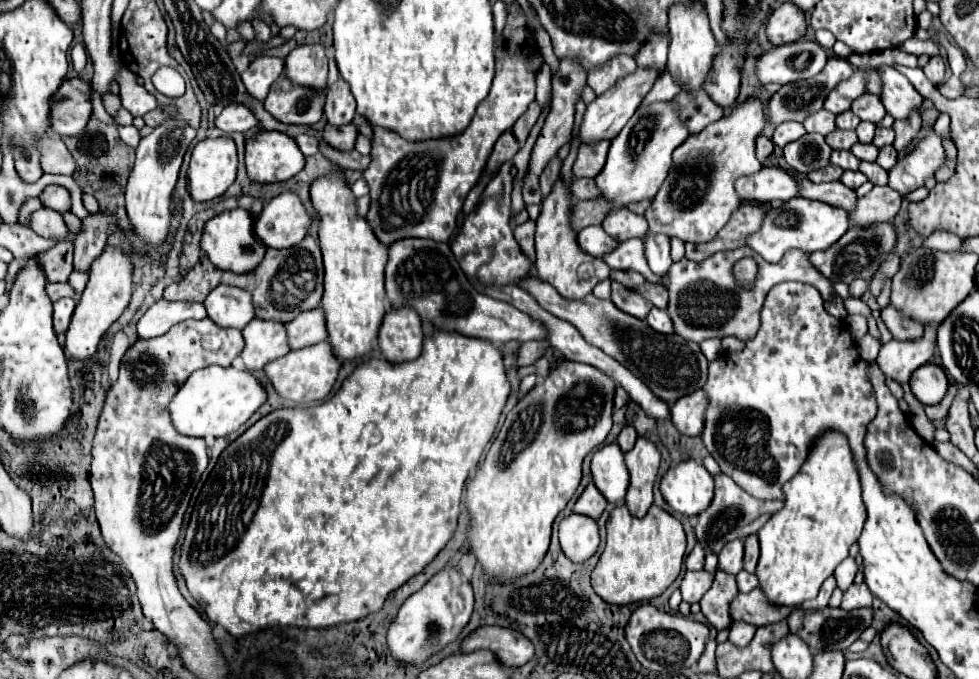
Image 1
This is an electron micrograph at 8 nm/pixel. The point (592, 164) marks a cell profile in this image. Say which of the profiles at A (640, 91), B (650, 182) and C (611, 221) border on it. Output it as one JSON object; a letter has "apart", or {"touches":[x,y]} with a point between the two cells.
{"A":{"touches":[596,142]},"B":{"touches":[605,159]},"C":"apart"}

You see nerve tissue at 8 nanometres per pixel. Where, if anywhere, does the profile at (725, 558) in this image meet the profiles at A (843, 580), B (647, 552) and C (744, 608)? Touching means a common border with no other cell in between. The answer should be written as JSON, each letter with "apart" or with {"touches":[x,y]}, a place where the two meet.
{"A":"apart","B":"apart","C":"apart"}

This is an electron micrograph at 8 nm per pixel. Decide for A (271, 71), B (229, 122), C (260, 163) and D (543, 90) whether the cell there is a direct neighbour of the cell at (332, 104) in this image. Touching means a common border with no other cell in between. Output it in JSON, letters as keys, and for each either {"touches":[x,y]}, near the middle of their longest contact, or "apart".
{"A":"apart","B":"apart","C":"apart","D":"apart"}

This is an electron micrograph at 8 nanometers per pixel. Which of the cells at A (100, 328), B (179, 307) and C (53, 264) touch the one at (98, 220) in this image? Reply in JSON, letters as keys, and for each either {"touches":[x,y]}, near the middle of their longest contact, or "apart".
{"A":{"touches":[97,257]},"B":"apart","C":{"touches":[72,252]}}

